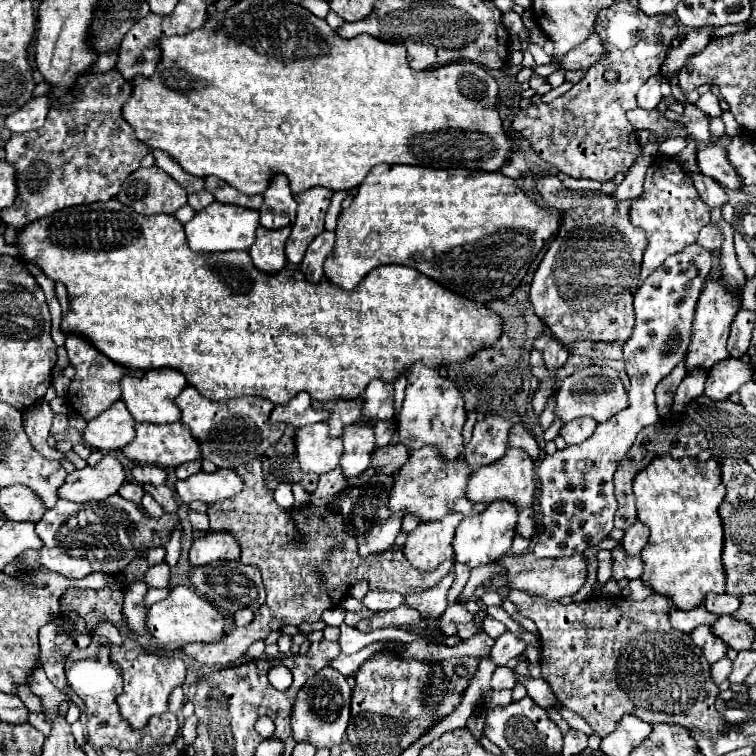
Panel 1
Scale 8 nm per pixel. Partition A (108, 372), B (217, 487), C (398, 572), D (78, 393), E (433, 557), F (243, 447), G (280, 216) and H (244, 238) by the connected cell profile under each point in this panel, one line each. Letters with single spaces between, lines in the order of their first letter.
A D
B
C
E
F
G
H

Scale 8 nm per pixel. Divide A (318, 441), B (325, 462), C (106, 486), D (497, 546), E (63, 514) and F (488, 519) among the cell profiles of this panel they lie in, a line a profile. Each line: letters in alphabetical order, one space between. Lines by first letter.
A B
C
D F
E

